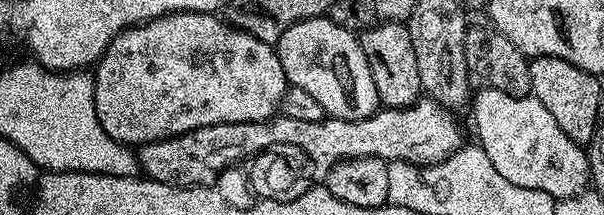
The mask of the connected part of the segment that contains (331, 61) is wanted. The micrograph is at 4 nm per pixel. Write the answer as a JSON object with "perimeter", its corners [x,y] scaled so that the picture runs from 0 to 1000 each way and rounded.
{"perimeter":[[[533,74],[482,112],[482,130],[475,130],[469,167],[462,167],[455,228],[462,260],[462,298],[469,298],[474,386],[510,428],[530,484],[540,540],[568,563],[594,563],[624,526],[627,479],[621,428],[621,372],[614,372],[614,316],[608,298],[596,172],[586,144],[551,98],[550,79]]]}

